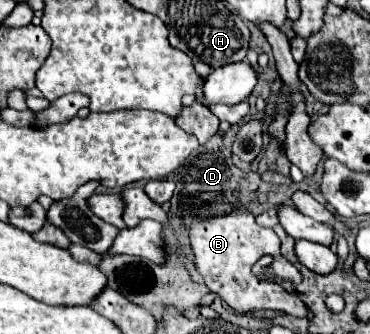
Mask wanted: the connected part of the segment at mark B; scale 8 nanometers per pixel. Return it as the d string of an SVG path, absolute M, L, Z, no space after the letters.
M235 210L227 216L219 216L207 222L195 222L191 228L191 248L195 264L203 276L207 288L219 294L235 312L257 312L257 310L283 310L285 314L307 318L309 310L297 294L287 292L281 284L269 280L257 280L251 266L263 254L279 252L279 238L271 228L261 228L255 216L245 210Z

